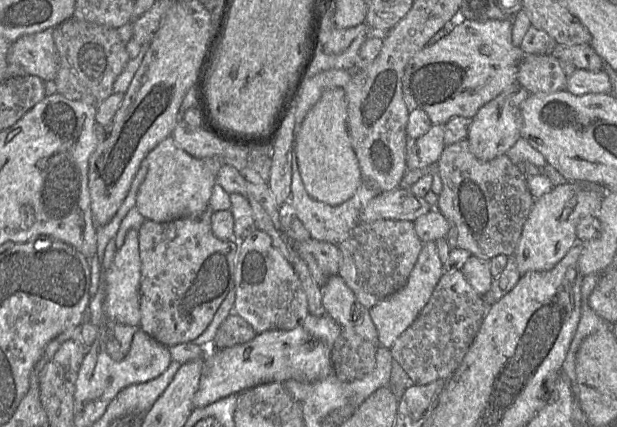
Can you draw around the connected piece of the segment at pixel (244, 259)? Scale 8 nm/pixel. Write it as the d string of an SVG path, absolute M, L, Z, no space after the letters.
M256 228L239 240L234 290L233 313L248 322L257 334L303 326L309 314L307 297L291 264L274 247L270 236Z

